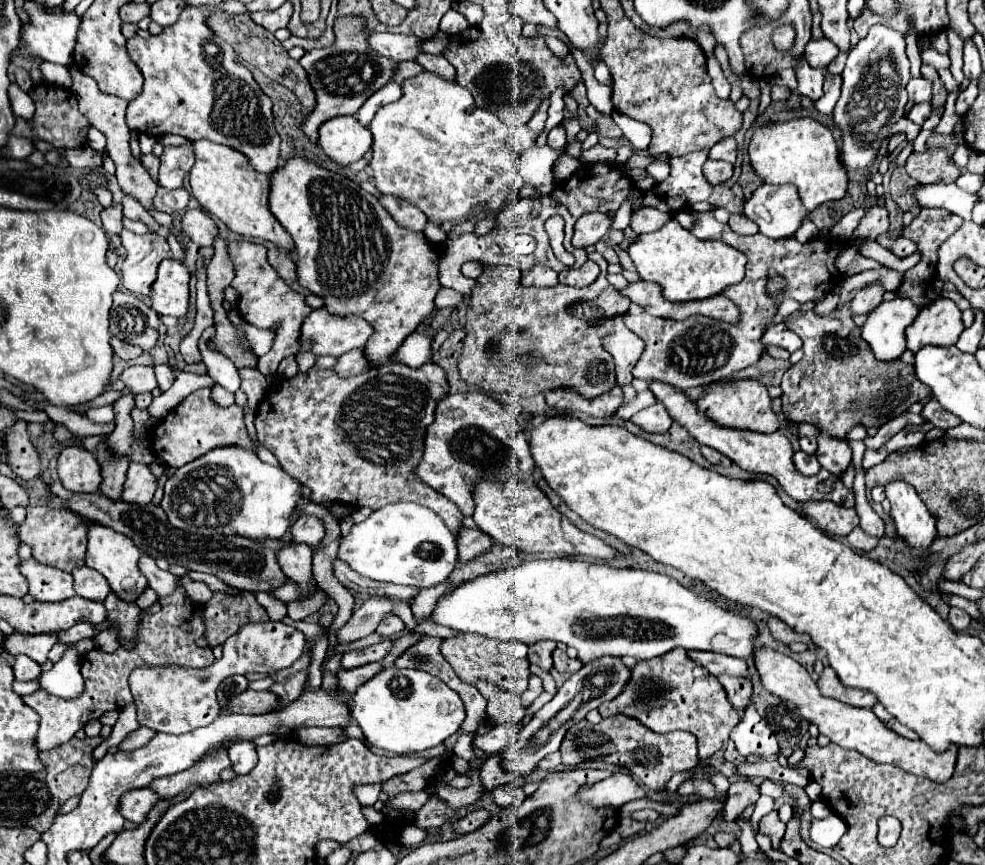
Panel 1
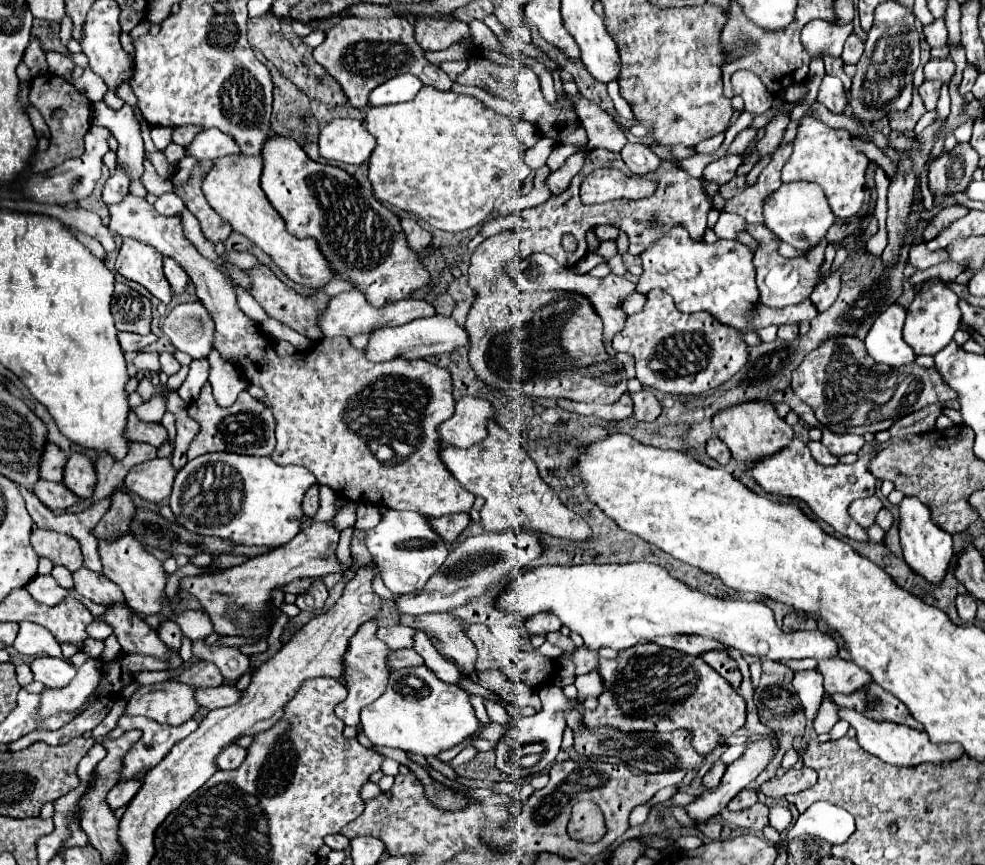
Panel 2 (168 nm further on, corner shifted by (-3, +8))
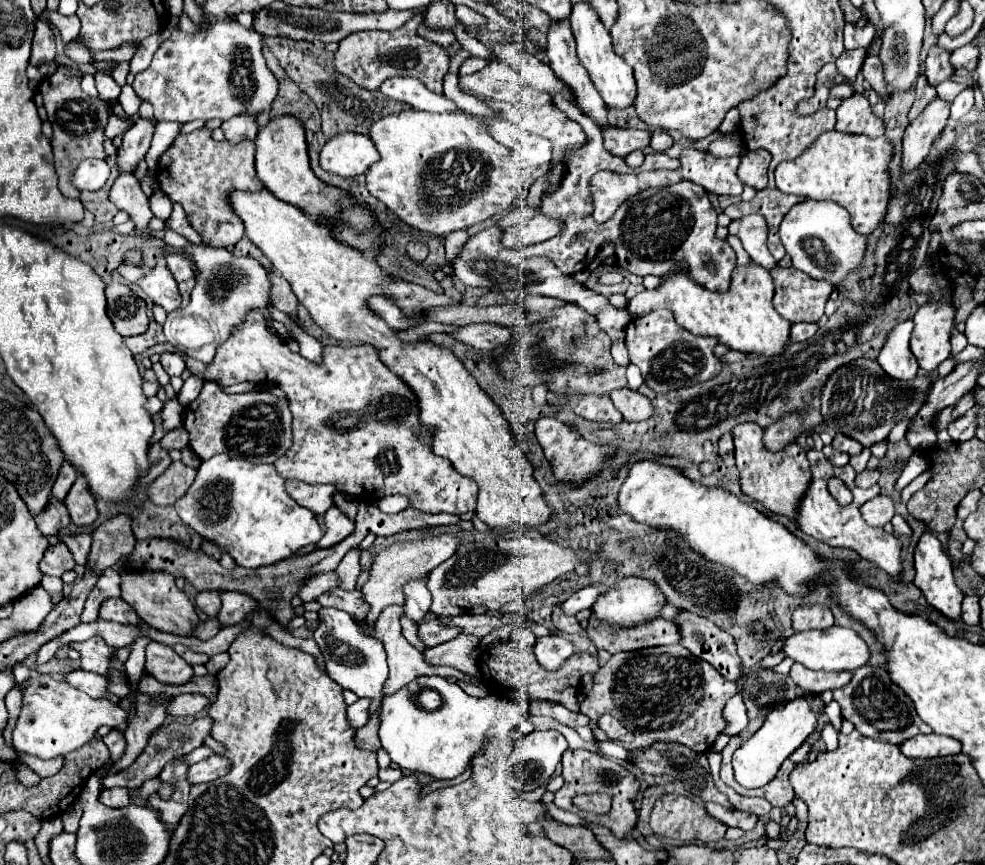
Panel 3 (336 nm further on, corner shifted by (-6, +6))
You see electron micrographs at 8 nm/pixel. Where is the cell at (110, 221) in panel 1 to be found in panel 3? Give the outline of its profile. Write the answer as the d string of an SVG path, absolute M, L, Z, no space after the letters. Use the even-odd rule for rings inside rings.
M138 120L124 136L122 136L122 146L118 148L116 154L116 164L118 164L118 174L128 174L134 172L144 154L150 148L150 140L154 134L154 124L148 120Z

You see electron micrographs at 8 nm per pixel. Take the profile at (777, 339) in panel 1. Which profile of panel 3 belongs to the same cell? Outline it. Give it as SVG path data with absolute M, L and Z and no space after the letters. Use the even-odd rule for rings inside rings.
M810 322L792 324L792 328L790 328L790 342L804 342L810 336L814 336L816 330L818 330L818 326L816 324L810 324Z

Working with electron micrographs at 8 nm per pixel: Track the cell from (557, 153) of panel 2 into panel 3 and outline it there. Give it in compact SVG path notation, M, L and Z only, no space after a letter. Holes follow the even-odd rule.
M547 173L539 177L529 188L529 193L526 199L528 206L540 206L541 195L545 192L548 187Z

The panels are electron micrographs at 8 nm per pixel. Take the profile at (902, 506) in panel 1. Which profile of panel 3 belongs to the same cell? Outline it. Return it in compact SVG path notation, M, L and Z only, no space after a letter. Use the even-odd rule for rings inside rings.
M928 528L924 530L924 534L920 536L920 540L918 540L916 548L914 548L914 570L916 570L914 584L922 590L928 604L932 604L936 610L940 610L948 618L960 618L960 602L962 602L964 594L954 584L952 562L950 562L948 554L946 554L942 542Z

